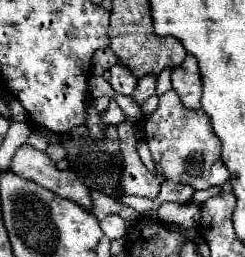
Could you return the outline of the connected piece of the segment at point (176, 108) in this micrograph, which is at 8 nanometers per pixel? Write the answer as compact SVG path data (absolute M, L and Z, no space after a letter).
M169 90L159 96L159 108L143 118L143 136L149 144L157 172L167 180L189 184L195 190L223 186L229 180L229 172L221 160L221 142L209 124L209 116L201 108L185 108L177 92Z

